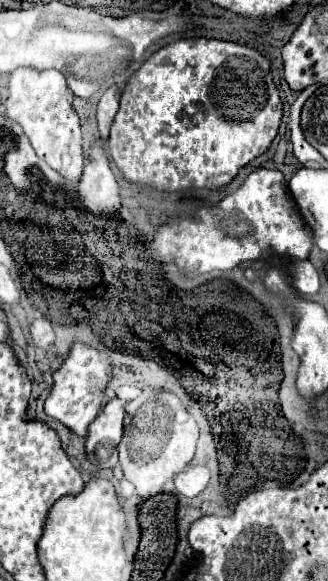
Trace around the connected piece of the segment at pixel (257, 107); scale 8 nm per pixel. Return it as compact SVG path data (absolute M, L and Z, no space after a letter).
M206 37L180 39L156 51L128 81L120 109L110 127L108 153L122 175L134 183L144 183L170 193L190 187L220 189L228 185L246 163L270 147L278 135L280 121L282 101L270 77L270 63L262 53L232 41Z

